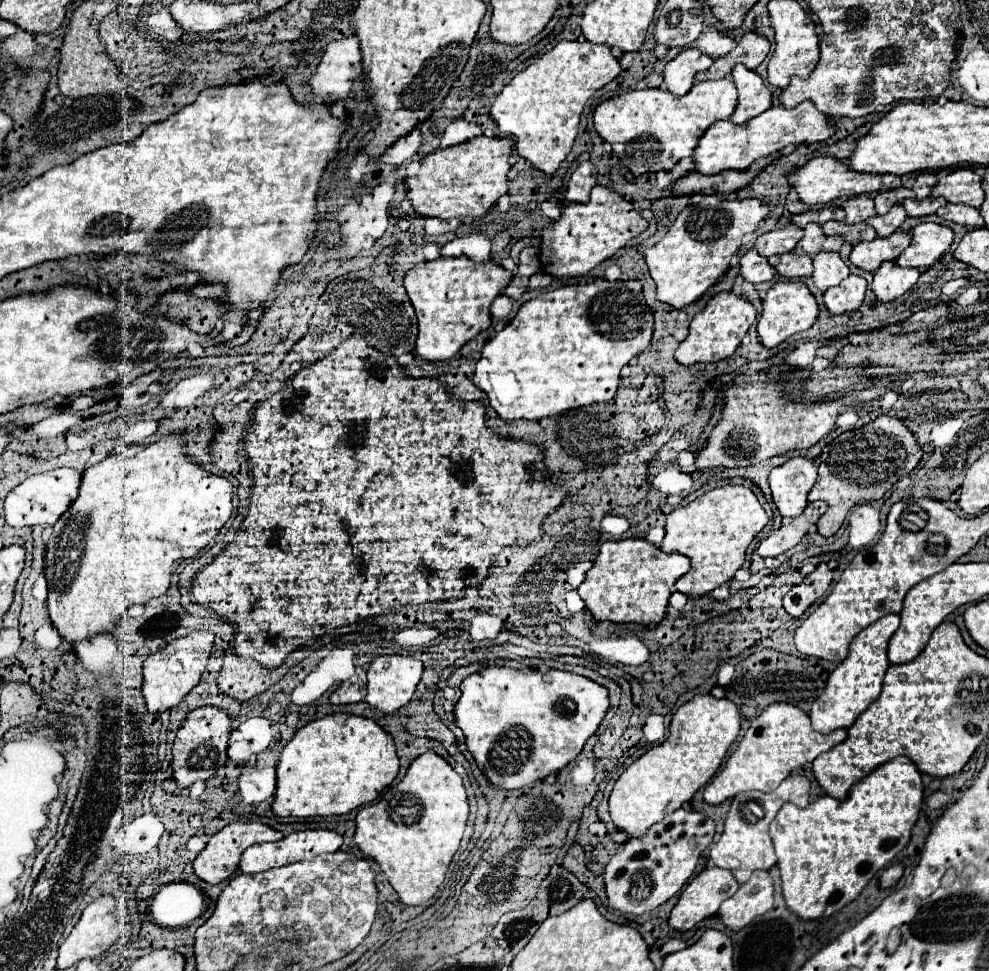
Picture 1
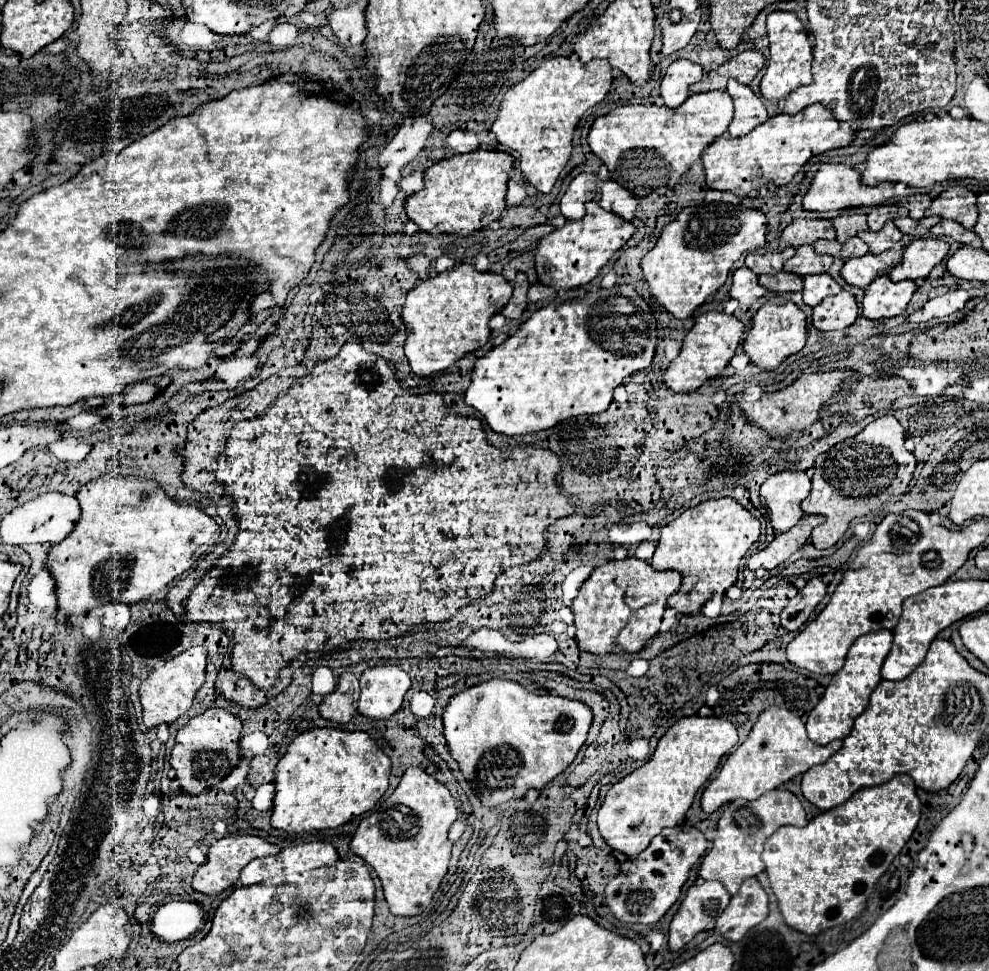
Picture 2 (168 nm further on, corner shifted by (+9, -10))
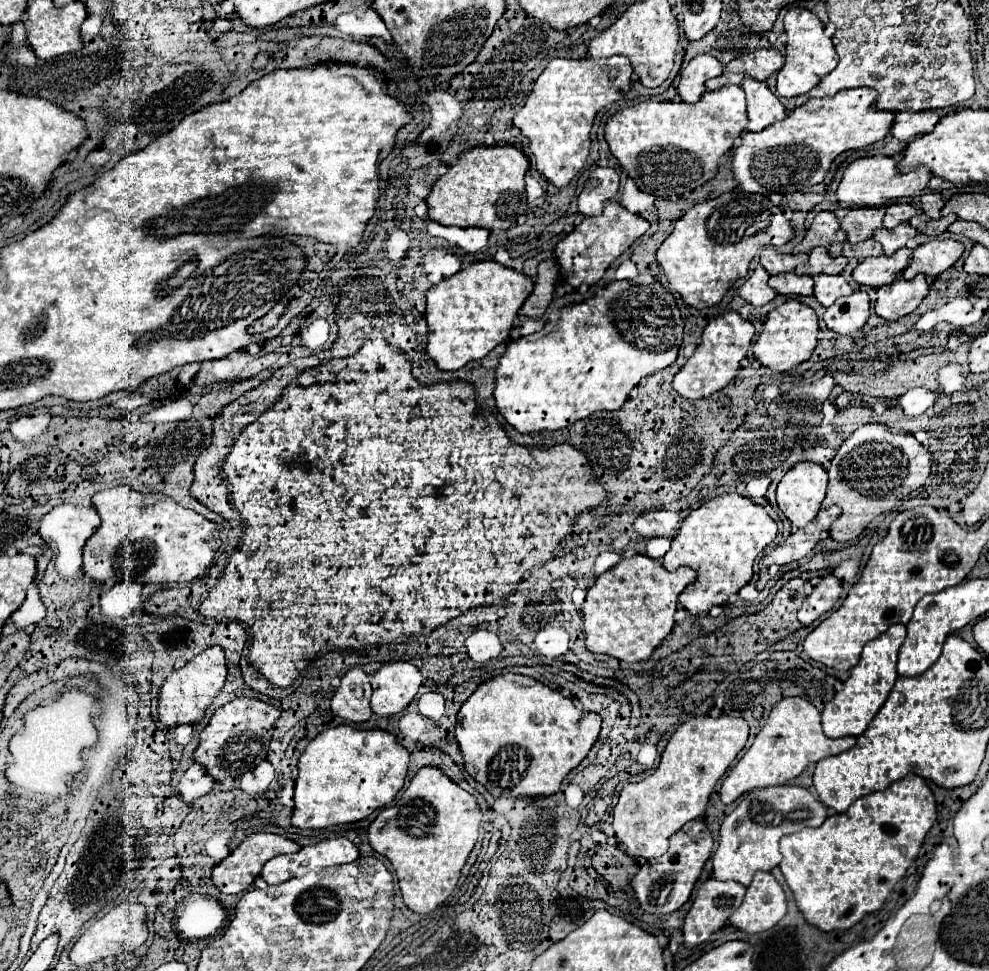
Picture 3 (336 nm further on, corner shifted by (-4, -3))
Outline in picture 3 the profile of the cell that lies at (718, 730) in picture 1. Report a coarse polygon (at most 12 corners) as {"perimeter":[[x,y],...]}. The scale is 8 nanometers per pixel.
{"perimeter":[[692,716],[626,784],[612,826],[646,860],[704,814],[746,720]]}

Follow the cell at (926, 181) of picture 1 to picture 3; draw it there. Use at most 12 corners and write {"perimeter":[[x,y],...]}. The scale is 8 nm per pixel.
{"perimeter":[[940,192],[920,196],[920,208],[930,218],[940,218],[944,198]]}

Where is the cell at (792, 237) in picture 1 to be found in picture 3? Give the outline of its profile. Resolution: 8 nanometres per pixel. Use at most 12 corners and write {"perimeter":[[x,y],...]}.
{"perimeter":[[760,252],[760,264],[770,274],[792,272],[806,264],[808,254],[782,254]]}

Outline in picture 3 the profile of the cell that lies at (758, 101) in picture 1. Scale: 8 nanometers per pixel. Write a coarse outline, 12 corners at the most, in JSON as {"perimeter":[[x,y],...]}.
{"perimeter":[[744,78],[748,130],[784,120],[786,108],[766,82]]}

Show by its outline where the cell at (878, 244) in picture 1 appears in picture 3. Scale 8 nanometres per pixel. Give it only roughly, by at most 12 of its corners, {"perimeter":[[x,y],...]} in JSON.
{"perimeter":[[912,250],[862,260],[852,278],[880,288],[902,276]]}

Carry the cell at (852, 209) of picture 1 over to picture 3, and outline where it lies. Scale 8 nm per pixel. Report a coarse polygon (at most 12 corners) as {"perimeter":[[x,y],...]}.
{"perimeter":[[854,208],[840,226],[856,244],[882,228],[884,208]]}

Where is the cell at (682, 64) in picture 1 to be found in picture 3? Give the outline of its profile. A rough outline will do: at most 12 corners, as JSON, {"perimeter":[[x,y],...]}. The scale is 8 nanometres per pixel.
{"perimeter":[[710,54],[694,56],[682,70],[678,94],[698,102],[704,82],[722,74]]}

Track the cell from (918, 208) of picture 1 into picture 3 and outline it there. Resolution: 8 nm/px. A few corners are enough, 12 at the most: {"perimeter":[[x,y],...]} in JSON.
{"perimeter":[[926,214],[910,220],[918,232],[938,236],[956,220],[948,214],[932,220]]}

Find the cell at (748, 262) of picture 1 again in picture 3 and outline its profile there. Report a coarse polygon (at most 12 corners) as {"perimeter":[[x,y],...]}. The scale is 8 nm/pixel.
{"perimeter":[[756,266],[738,294],[752,306],[776,298],[770,274]]}

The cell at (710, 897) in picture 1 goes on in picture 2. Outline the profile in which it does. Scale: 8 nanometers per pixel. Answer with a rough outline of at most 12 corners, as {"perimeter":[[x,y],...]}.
{"perimeter":[[699,881],[669,927],[679,951],[709,931],[731,895],[719,881]]}

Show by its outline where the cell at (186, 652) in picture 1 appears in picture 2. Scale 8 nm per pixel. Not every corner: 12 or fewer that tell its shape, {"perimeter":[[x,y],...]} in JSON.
{"perimeter":[[207,647],[165,661],[139,689],[143,723],[185,715],[205,683]]}

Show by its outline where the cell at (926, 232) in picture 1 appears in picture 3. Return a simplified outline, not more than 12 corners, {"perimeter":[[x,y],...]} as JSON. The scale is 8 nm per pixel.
{"perimeter":[[934,238],[920,244],[906,280],[916,274],[936,278],[964,252],[956,240]]}

